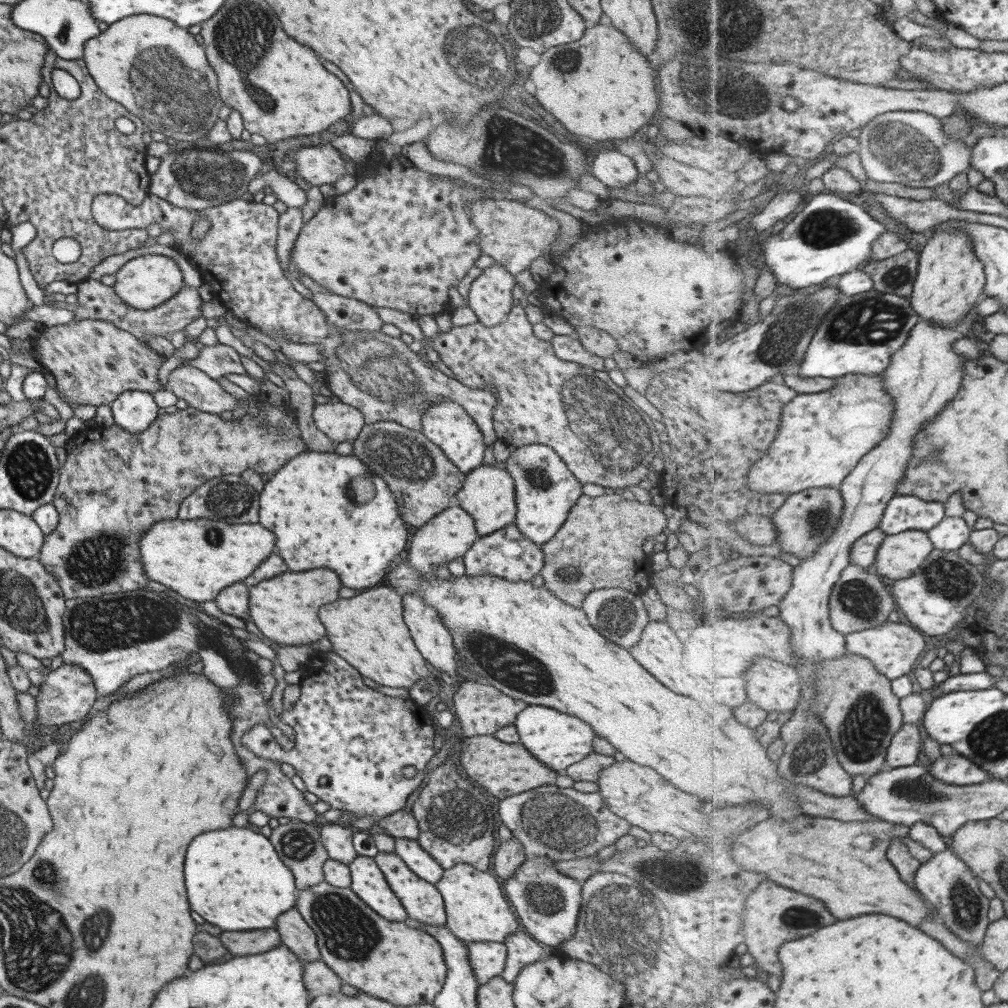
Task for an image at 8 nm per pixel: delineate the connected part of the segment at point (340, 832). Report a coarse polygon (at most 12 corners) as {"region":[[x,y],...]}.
{"region":[[331,823],[319,834],[329,859],[347,864],[357,856],[348,828]]}

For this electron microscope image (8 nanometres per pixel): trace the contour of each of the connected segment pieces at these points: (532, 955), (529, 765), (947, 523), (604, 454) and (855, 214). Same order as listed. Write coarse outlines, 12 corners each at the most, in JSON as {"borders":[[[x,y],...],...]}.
{"borders":[[[515,931],[502,942],[506,957],[500,977],[512,983],[526,964],[544,958],[547,949]],[[463,737],[465,776],[499,801],[558,774],[521,743]],[[946,516],[929,532],[934,548],[958,551],[970,541],[964,517]],[[523,308],[430,344],[495,391],[495,436],[622,490],[659,436],[604,371],[557,358]],[[820,192],[757,246],[775,278],[809,288],[863,268],[885,234]]]}

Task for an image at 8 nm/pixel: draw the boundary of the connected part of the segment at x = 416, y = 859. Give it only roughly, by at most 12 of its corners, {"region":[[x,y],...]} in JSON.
{"region":[[396,839],[392,852],[415,876],[434,885],[443,868],[416,840]]}

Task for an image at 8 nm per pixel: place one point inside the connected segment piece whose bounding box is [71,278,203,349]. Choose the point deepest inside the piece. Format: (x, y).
(94, 301)

